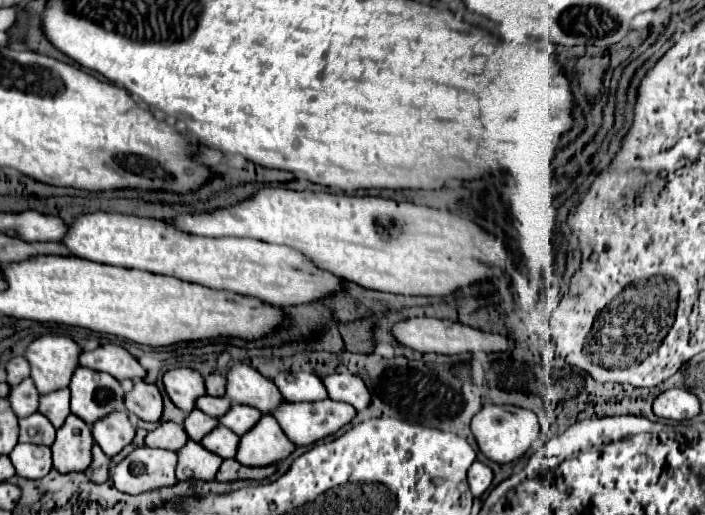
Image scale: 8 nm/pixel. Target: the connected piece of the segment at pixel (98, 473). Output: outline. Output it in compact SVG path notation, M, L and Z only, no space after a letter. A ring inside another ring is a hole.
M98 444L92 448L92 456L94 456L94 460L92 460L92 464L88 466L88 470L86 470L84 474L86 474L92 482L96 482L96 484L102 484L102 482L110 480L112 458L106 456Z

